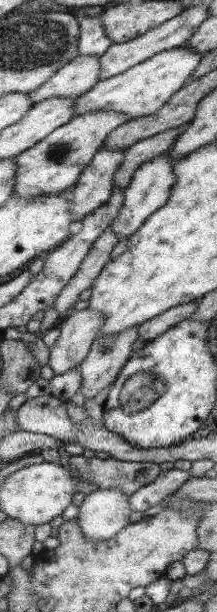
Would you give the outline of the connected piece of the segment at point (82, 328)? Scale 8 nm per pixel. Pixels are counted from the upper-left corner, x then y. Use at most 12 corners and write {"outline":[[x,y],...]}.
{"outline":[[70,312],[50,349],[55,374],[78,367],[99,337],[104,316]]}

